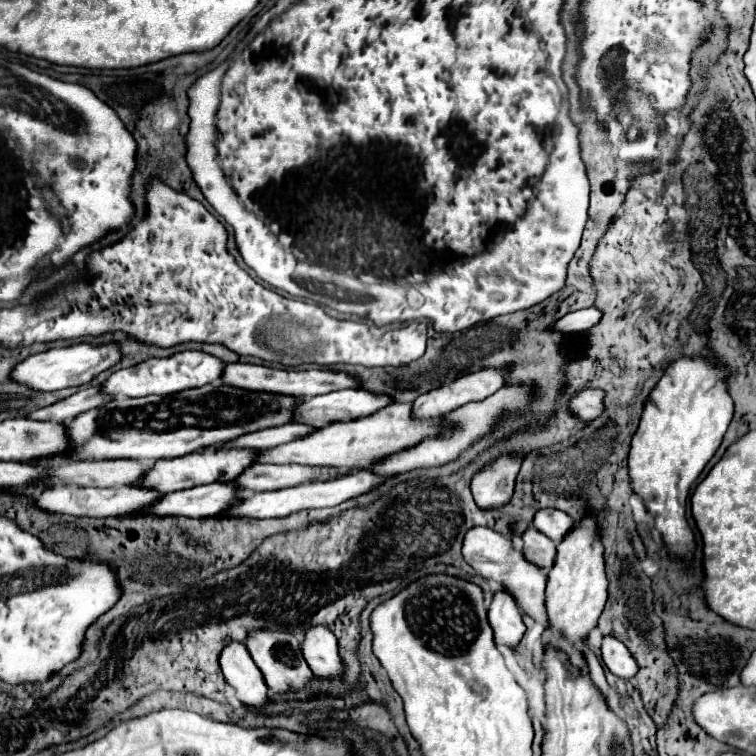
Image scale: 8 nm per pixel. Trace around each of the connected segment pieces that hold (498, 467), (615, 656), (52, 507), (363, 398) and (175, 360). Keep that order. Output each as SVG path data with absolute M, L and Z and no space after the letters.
M502 453L484 469L480 469L472 477L472 493L474 501L480 507L498 507L508 503L514 491L514 479L518 475L522 457L516 453Z
M604 637L602 641L602 661L606 663L606 667L622 677L622 679L632 679L638 673L638 665L636 659L632 657L632 653L614 637Z
M66 485L66 487L46 489L40 497L36 497L34 505L38 509L44 509L46 513L64 513L64 515L76 515L76 517L116 517L116 515L124 515L124 513L138 511L142 507L148 507L158 497L162 497L158 491L148 491L132 485L124 485L118 489L92 489L92 487Z
M342 389L306 399L304 405L296 409L296 423L324 427L334 421L350 421L372 415L390 403L394 403L390 397L376 397L364 389Z
M182 351L176 353L172 357L164 357L164 359L148 359L142 361L134 367L128 369L120 369L116 373L112 373L102 385L100 391L104 395L112 395L112 397L146 397L146 395L172 395L184 389L194 389L194 387L202 387L206 383L212 383L216 379L220 379L220 373L224 369L224 363L208 353L202 351Z

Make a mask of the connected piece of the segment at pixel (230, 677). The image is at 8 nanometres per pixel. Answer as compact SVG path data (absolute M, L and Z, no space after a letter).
M232 643L220 653L220 669L226 681L236 687L236 697L250 707L262 707L268 701L268 685L244 643Z

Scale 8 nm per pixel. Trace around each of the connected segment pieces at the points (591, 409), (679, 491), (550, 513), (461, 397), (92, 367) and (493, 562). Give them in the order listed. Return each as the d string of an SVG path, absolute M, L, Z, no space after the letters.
M582 389L576 395L570 397L568 401L568 411L572 413L572 417L580 419L580 421L590 421L596 419L598 415L602 415L600 411L604 409L602 405L602 391L596 389Z
M680 357L672 361L648 395L638 431L632 437L628 457L632 489L656 517L656 529L662 533L668 551L680 559L690 559L694 551L694 533L686 521L690 487L718 451L734 413L724 381L728 381L728 369L704 357Z
M548 507L548 509L536 511L536 515L532 519L532 525L538 531L542 531L546 537L550 537L554 543L560 543L562 537L572 529L574 521L564 511L558 511L558 509Z
M482 369L478 373L464 375L440 389L432 389L426 395L420 395L412 403L412 417L418 419L434 419L442 417L470 401L486 399L504 387L506 373L502 369Z
M78 343L72 347L56 347L56 349L32 355L20 361L18 365L14 365L12 381L28 385L28 389L36 389L36 391L56 391L64 387L78 387L92 381L92 377L112 367L118 359L120 359L118 347L112 343L102 345L102 347L92 347L88 343Z
M476 527L468 529L464 535L464 547L462 547L464 559L486 579L494 579L498 585L504 585L516 599L522 613L530 615L532 619L540 619L542 615L542 603L544 603L544 583L546 575L542 575L540 567L528 563L524 555L512 547L512 541L504 535L488 529L488 527Z

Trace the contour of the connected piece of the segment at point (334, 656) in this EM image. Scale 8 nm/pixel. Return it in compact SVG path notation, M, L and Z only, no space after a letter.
M324 625L306 629L302 655L308 661L314 675L322 679L334 679L342 673L342 661L338 655L338 641L334 633Z

